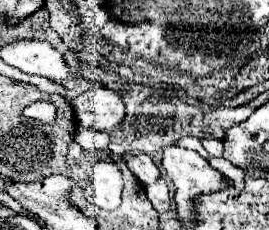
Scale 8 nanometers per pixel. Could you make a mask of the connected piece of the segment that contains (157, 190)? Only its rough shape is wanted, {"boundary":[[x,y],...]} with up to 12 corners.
{"boundary":[[161,177],[147,187],[155,211],[165,213],[171,203],[167,181]]}

